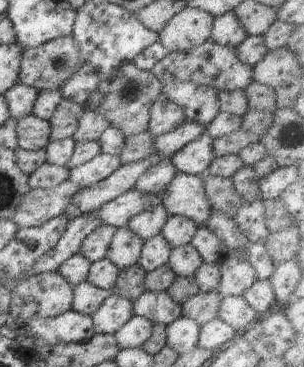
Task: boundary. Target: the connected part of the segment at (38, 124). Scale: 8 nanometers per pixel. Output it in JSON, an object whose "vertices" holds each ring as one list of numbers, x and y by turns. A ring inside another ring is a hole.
{"vertices":[[35,115,17,120,18,147,27,151,43,149,49,143,50,122]]}

